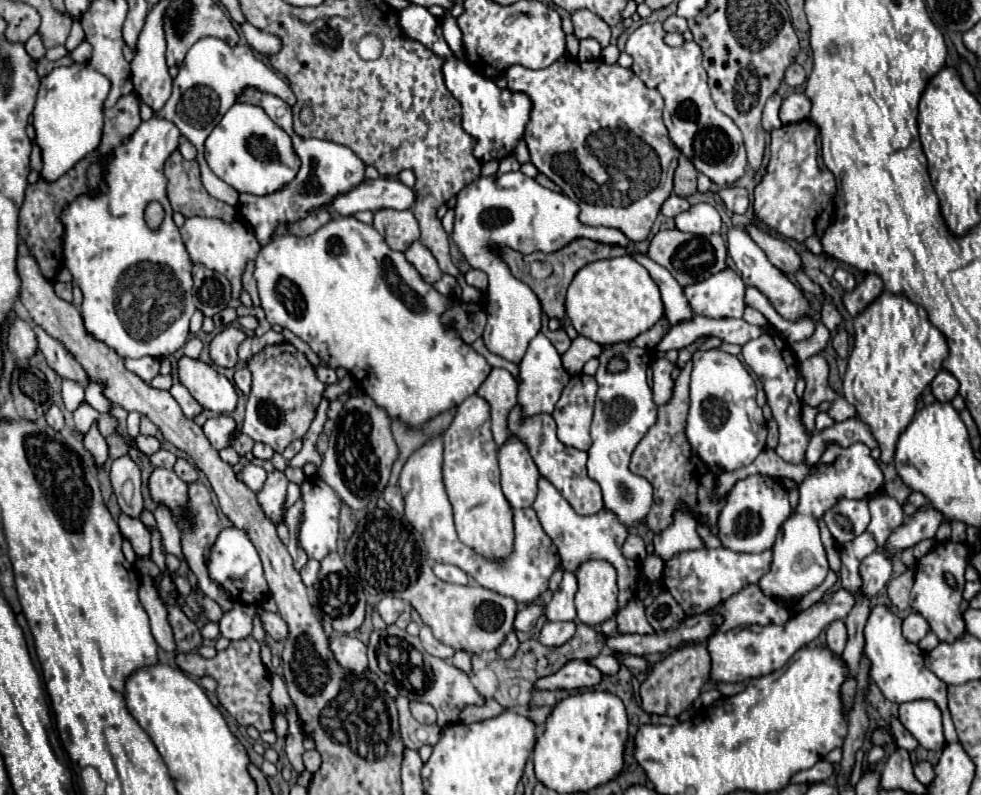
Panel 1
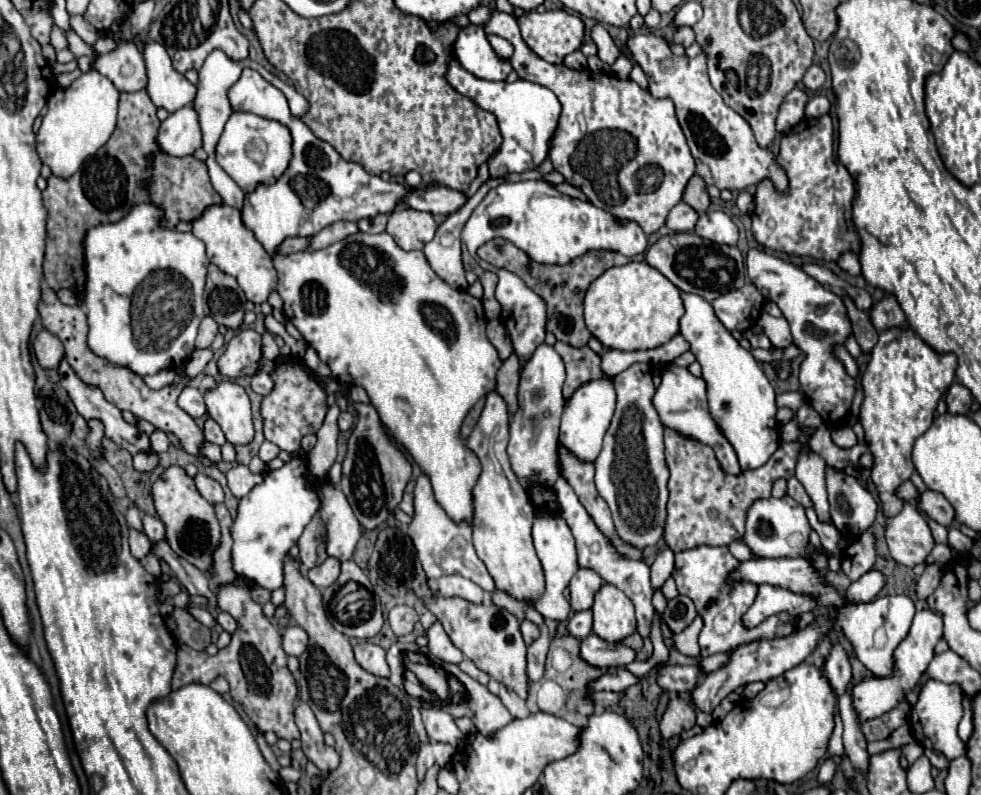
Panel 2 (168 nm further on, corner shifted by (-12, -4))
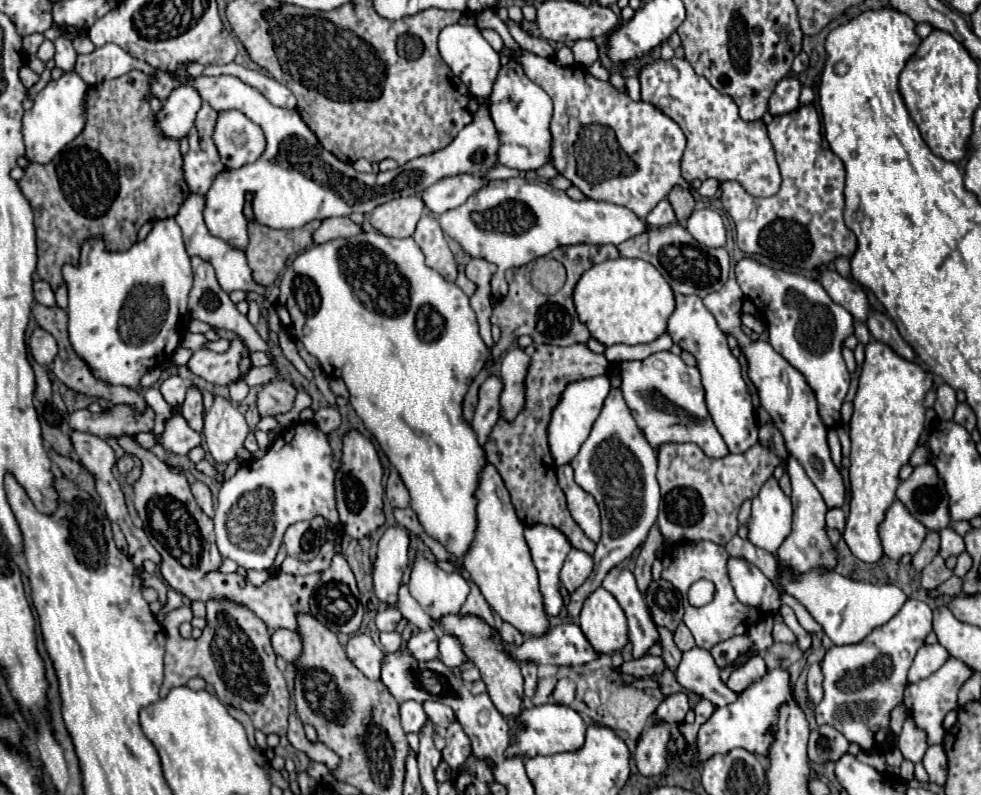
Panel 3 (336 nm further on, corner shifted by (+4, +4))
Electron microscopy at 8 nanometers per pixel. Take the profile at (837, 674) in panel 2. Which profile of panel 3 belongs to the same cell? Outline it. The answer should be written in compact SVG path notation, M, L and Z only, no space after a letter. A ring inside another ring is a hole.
M814 663L808 667L808 693L812 697L812 701L818 705L820 699L824 697L824 689L822 689L822 671L820 671L820 663Z

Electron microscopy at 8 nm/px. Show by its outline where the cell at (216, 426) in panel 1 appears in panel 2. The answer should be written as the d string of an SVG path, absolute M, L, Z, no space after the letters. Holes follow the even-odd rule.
M206 419L206 423L204 423L204 437L208 439L208 441L212 441L212 443L216 443L216 445L224 445L226 443L226 439L224 439L224 433L220 431L220 425L214 421L214 419Z

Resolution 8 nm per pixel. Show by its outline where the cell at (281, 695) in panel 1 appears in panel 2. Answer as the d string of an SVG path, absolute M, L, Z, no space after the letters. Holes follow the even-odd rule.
M298 701L298 707L296 707L296 725L302 733L302 749L306 753L306 757L316 765L320 767L322 771L334 771L340 763L340 755L334 751L334 747L328 747L322 739L322 729L312 713L312 709Z

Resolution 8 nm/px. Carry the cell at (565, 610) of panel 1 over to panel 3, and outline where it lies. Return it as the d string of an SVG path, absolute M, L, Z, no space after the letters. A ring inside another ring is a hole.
M572 549L564 561L562 571L560 571L562 587L566 587L568 593L572 593L586 581L586 577L590 573L592 573L592 557L584 551Z

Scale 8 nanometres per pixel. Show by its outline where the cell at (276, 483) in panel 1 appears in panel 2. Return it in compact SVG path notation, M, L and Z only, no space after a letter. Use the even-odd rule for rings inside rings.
M294 455L282 469L264 473L264 481L240 499L238 515L232 525L232 561L234 571L246 577L252 585L266 587L270 591L282 587L284 559L288 551L298 543L304 527L320 509L318 489L308 481L308 467L304 455Z

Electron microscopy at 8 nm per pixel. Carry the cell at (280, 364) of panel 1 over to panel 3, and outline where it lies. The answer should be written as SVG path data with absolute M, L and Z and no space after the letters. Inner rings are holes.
M272 379L258 393L258 413L260 417L276 417L288 413L294 407L296 387L284 379Z

